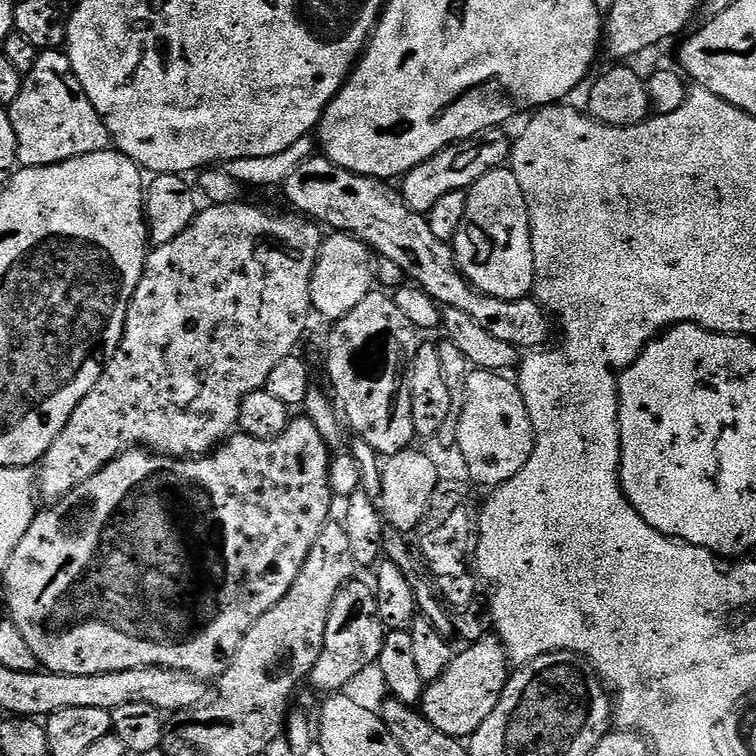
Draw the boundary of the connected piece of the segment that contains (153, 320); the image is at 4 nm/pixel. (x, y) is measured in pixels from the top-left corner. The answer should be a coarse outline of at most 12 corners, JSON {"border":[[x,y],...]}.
{"border":[[212,204],[149,251],[39,465],[207,456],[314,312],[321,225]]}

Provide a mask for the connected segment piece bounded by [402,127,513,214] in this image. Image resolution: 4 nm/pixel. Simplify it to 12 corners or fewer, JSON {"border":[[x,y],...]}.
{"border":[[503,127],[449,144],[402,178],[410,210],[427,214],[507,165]]}

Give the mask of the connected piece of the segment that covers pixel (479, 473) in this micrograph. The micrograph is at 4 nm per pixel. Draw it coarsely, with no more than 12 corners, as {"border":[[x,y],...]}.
{"border":[[473,370],[456,443],[477,485],[526,466],[536,431],[519,383]]}

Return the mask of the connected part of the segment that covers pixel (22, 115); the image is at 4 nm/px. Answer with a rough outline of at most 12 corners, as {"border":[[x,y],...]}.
{"border":[[64,50],[41,51],[8,117],[20,168],[113,147]]}

